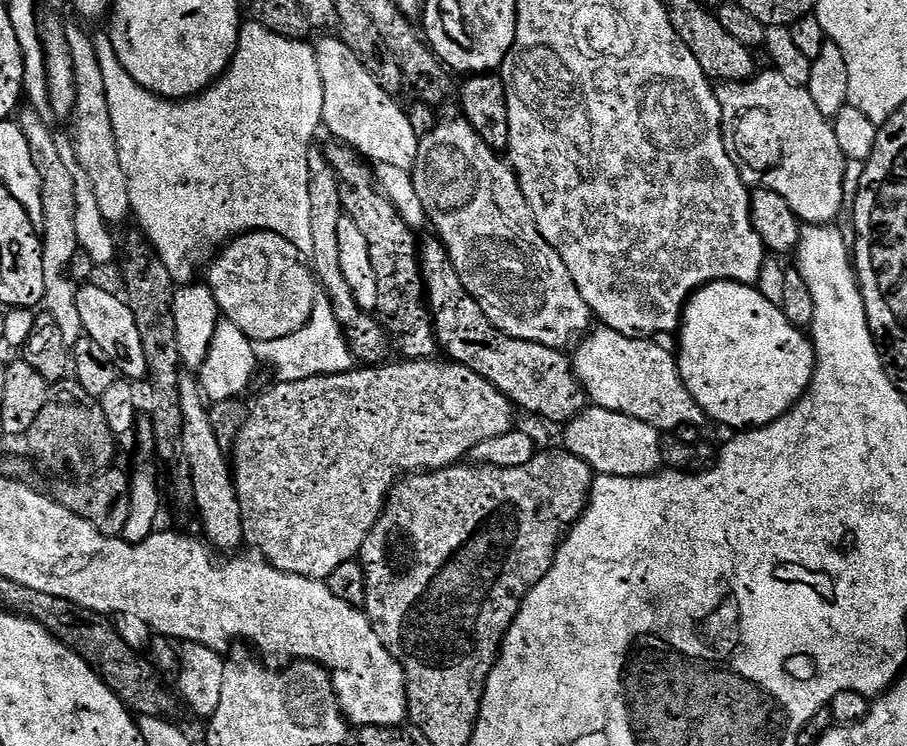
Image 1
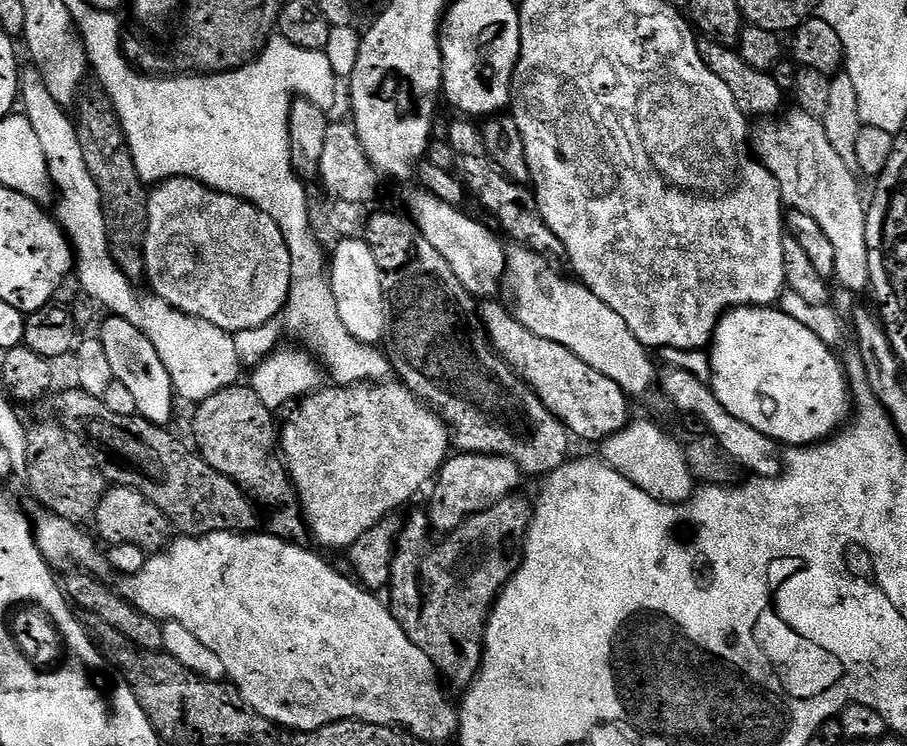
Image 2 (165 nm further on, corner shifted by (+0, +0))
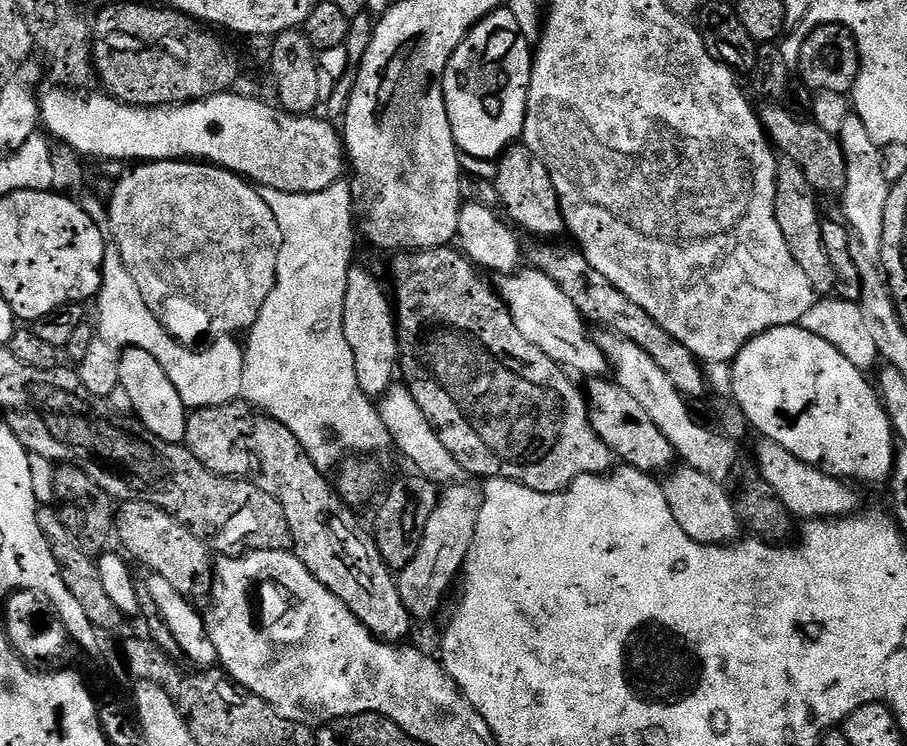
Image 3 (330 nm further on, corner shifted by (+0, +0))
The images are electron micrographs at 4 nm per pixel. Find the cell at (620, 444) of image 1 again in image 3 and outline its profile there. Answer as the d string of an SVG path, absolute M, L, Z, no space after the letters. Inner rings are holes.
M676 466L663 477L662 487L670 506L670 514L674 514L674 522L682 526L682 530L691 540L699 544L727 545L737 539L736 531L741 531L742 521L733 497L724 493L723 485L706 478L706 474L698 474L698 470Z

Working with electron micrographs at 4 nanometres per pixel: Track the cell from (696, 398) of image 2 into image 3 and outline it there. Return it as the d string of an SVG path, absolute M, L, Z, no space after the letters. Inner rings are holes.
M757 439L756 464L760 476L780 495L782 506L797 521L834 520L853 515L860 504L851 483L837 477L819 472L814 466L794 458L786 446L778 446L773 440Z

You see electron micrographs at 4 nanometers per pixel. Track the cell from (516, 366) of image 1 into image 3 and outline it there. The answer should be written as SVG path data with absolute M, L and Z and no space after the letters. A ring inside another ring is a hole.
M592 378L587 381L586 399L588 401L588 417L590 426L602 442L610 449L617 461L629 468L649 474L664 474L673 467L677 459L676 451L666 442L666 434L654 426L650 414L642 410L642 406L631 394L626 394L622 386L612 378Z

